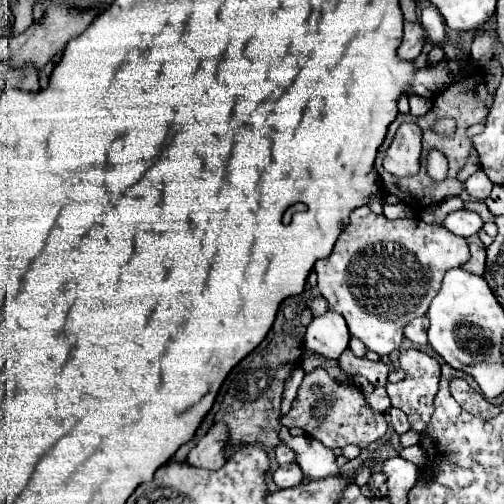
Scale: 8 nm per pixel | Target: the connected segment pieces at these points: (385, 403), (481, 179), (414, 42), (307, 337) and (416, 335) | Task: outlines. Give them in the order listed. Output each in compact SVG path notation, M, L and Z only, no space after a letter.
M385 386L376 387L376 390L374 390L372 394L365 394L365 398L368 400L370 408L376 410L376 412L384 413L384 410L386 410L388 406L392 406Z
M480 168L476 170L468 180L466 180L466 192L474 198L474 200L486 200L490 196L490 190L492 190L492 182L490 178L486 176L486 172Z
M404 22L404 40L396 52L402 60L412 62L416 56L420 56L424 42L426 42L426 36L422 26L418 22Z
M328 310L324 316L314 318L304 334L304 344L308 350L336 360L348 348L350 332L340 314Z
M426 316L414 318L414 320L410 320L410 322L404 326L404 336L406 336L408 340L424 346L424 344L428 344L428 340L426 340L426 326L428 326L428 318L426 318Z

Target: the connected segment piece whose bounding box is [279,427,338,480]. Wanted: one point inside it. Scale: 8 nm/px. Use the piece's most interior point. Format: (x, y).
(317, 461)

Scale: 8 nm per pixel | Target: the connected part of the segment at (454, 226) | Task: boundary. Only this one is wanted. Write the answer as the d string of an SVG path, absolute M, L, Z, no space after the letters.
M456 210L452 214L448 214L448 218L444 220L444 226L456 234L456 236L462 236L462 238L468 238L472 234L476 234L480 228L482 228L482 220L476 212L470 212L470 210Z

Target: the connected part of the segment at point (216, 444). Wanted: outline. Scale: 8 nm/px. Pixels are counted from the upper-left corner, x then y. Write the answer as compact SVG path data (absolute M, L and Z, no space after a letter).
M214 424L202 436L202 440L188 452L186 462L196 468L218 470L226 462L224 450L226 450L226 426Z

